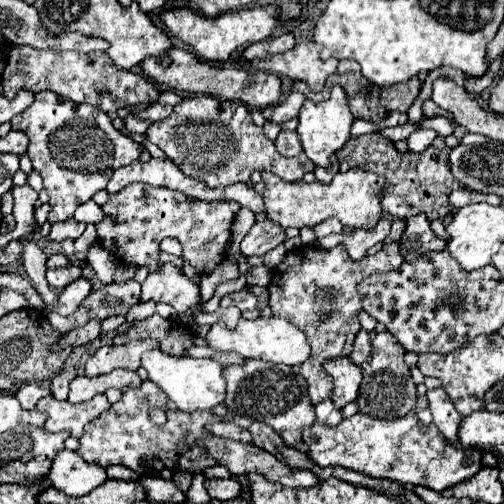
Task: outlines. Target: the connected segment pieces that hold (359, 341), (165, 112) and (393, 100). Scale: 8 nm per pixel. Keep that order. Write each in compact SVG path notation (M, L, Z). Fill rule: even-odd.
M360 330L356 340L354 340L354 350L352 354L348 356L354 364L362 364L370 354L370 338L368 338L368 332L366 330Z
M152 104L152 106L148 106L148 108L142 110L142 112L132 112L132 116L136 116L136 118L152 120L152 122L164 120L164 118L168 118L170 114L172 114L172 106L162 106L162 104Z
M412 78L408 82L402 82L402 84L396 84L390 88L382 88L382 106L386 110L406 112L412 106L412 102L416 100L418 92L420 92L418 78ZM398 106L402 106L402 108L398 108Z

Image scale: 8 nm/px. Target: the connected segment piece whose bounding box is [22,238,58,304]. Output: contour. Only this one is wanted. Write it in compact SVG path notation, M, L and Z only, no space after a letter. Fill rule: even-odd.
M22 238L24 242L24 252L22 252L22 262L24 262L24 270L32 280L32 286L36 288L36 292L40 292L40 298L44 300L44 304L54 304L56 302L56 292L50 288L50 284L44 278L46 272L46 254L40 250L40 246L36 244L36 240L32 238Z

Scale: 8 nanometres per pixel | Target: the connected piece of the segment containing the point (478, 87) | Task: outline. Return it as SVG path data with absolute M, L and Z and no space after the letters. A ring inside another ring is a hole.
M484 74L482 78L470 78L468 84L466 84L466 88L472 90L474 94L478 94L478 92L482 92L484 88L488 88L488 86L492 84L492 80L494 80L494 78L486 78L486 74Z

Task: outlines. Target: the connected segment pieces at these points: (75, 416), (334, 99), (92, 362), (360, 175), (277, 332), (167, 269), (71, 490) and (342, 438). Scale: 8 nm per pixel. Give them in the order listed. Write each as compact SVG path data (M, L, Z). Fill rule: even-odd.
M104 394L94 396L92 400L80 404L68 404L68 402L54 400L52 396L46 396L44 400L40 400L36 408L48 414L48 420L44 422L46 432L68 430L74 438L80 438L84 426L94 418L98 418L104 410L108 410L110 402L106 400Z
M340 86L332 88L332 94L328 100L322 100L318 106L312 100L306 100L300 116L298 116L298 128L296 134L302 142L304 152L308 154L308 158L316 164L316 166L330 166L330 156L340 150L346 140L350 138L350 126L352 126L354 118L348 110L348 98L344 94L344 90Z
M136 340L136 342L124 344L124 346L104 346L88 360L86 376L94 378L94 376L106 374L114 368L138 370L140 368L140 356L152 348L158 348L158 344L152 340Z
M360 168L348 170L348 172L338 172L332 180L332 184L322 184L322 182L284 182L276 178L272 172L262 172L262 182L264 182L264 206L266 206L266 216L268 220L280 224L282 228L294 226L294 228L304 228L304 226L316 226L328 218L338 218L344 226L350 226L354 230L358 228L372 228L380 216L380 190L384 184L382 176L376 176L372 172L364 172Z
M256 318L256 320L240 320L234 330L228 330L224 322L216 322L206 334L206 344L218 352L236 352L242 358L256 358L272 364L288 364L298 366L310 356L310 346L306 336L292 322L282 318Z
M164 264L160 272L148 274L142 282L140 302L164 302L172 306L176 312L186 312L200 302L200 286L188 280L176 266Z
M62 450L52 460L48 478L52 480L52 486L66 496L84 496L104 484L106 472L96 464L86 464L76 452Z
M356 412L354 416L344 418L340 426L314 422L304 428L302 440L308 446L308 458L322 468L342 466L372 478L396 480L404 486L426 486L434 492L442 492L458 482L464 482L482 468L480 450L450 446L434 424L420 424L412 412L396 420L378 420Z

